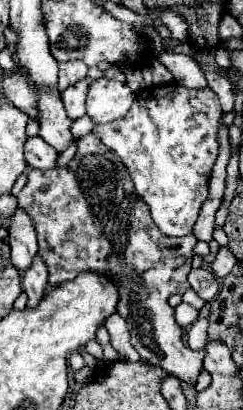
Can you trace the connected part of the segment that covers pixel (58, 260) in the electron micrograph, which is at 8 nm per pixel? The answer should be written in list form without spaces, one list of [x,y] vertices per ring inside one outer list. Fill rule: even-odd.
[[[92,133],[78,139],[78,151],[74,159],[66,167],[56,167],[48,171],[28,171],[28,183],[18,193],[18,205],[32,215],[32,221],[36,223],[38,233],[38,253],[48,265],[48,283],[58,285],[62,281],[74,279],[80,271],[102,271],[108,273],[110,279],[120,289],[120,303],[118,313],[120,317],[134,321],[134,331],[130,331],[130,343],[140,353],[140,357],[152,365],[158,365],[166,369],[168,373],[174,373],[178,379],[196,383],[196,377],[202,371],[202,359],[204,349],[192,351],[184,347],[182,343],[182,327],[174,321],[174,309],[168,305],[168,297],[172,293],[184,293],[190,289],[188,273],[190,263],[194,259],[194,245],[198,239],[194,235],[188,237],[166,237],[158,231],[156,223],[150,217],[148,205],[144,199],[140,199],[134,191],[134,183],[126,171],[126,167],[120,163],[120,159],[108,151],[100,139],[96,139]],[[136,271],[144,279],[144,287],[136,285],[130,279],[130,273]]]

